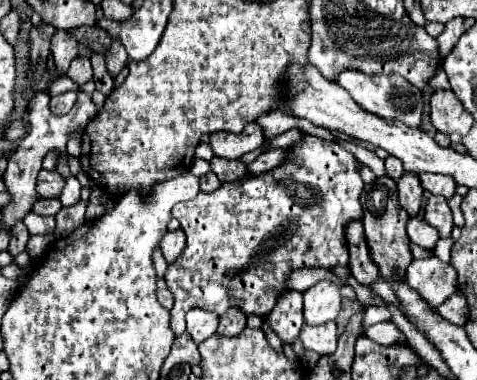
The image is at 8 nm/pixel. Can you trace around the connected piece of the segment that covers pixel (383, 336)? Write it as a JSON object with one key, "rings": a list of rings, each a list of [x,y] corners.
{"rings":[[[382,322],[370,326],[365,331],[365,336],[382,345],[406,342],[404,334],[392,322]]]}

